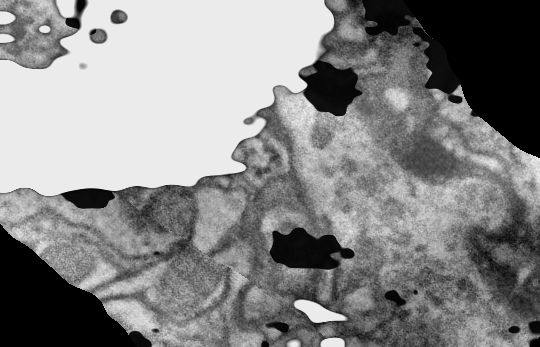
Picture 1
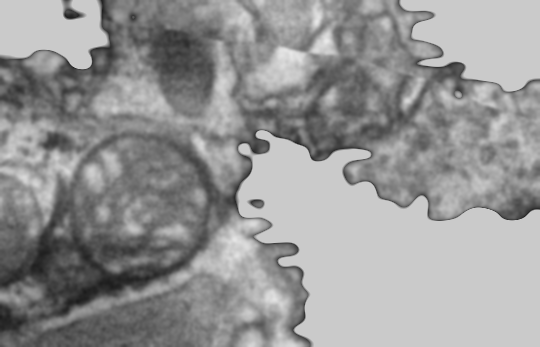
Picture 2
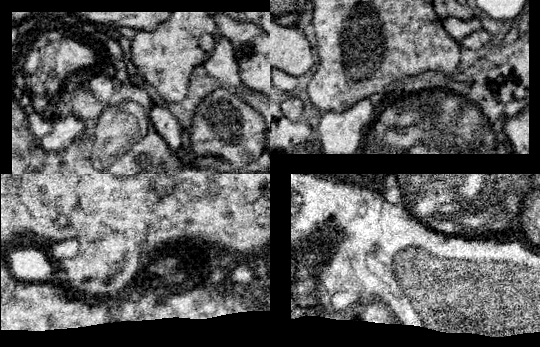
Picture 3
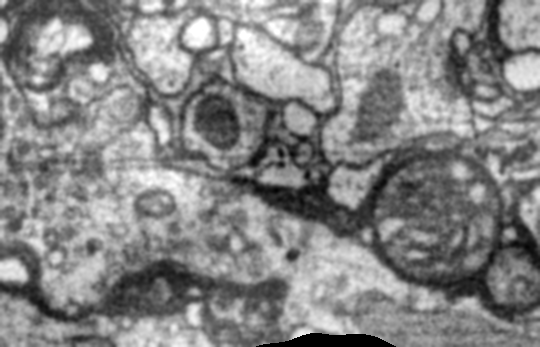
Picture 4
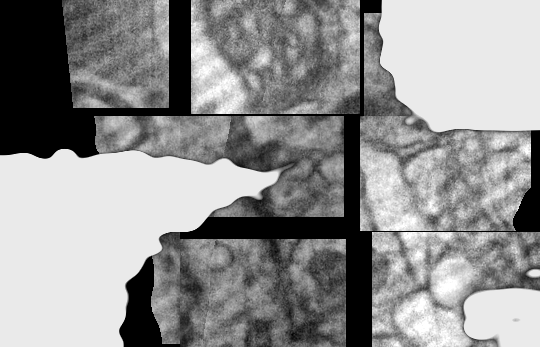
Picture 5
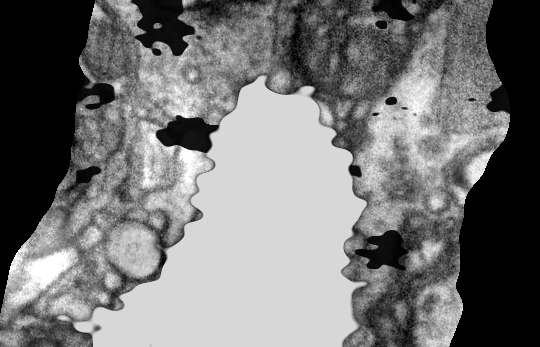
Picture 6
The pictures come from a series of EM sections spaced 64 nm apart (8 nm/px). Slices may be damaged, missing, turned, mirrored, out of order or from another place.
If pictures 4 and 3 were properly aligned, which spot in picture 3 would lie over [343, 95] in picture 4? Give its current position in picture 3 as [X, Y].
[323, 48]

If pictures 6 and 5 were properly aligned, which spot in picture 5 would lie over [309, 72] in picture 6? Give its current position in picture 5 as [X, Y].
[300, 82]

